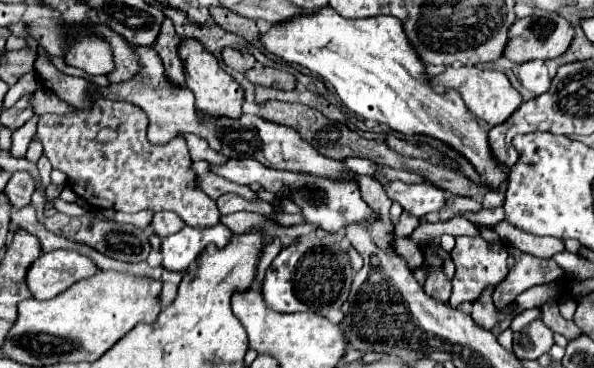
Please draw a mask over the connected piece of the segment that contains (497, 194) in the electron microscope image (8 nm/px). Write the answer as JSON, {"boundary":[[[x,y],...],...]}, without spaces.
{"boundary":[[[489,191],[485,195],[485,201],[483,201],[483,208],[489,209],[489,207],[501,207],[505,201],[505,195],[501,191]]]}

